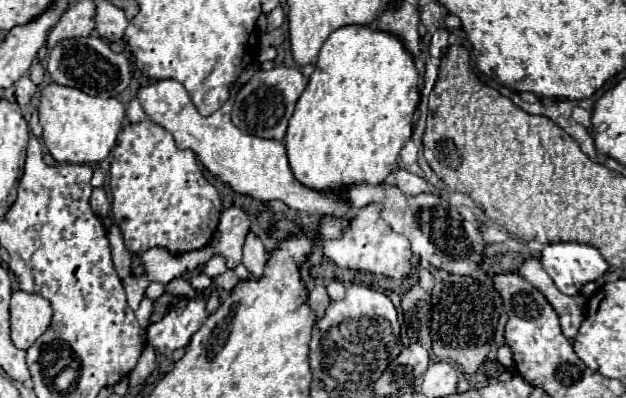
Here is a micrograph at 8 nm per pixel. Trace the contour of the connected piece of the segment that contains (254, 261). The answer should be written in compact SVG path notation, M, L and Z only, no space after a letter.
M250 230L246 234L246 242L244 242L244 248L242 248L242 264L248 268L248 272L252 276L262 276L262 270L264 270L264 264L266 264L266 250L264 250L264 244L262 240Z

